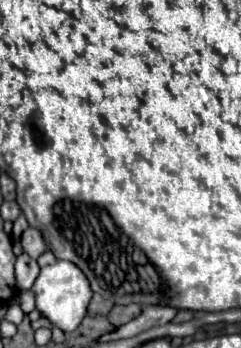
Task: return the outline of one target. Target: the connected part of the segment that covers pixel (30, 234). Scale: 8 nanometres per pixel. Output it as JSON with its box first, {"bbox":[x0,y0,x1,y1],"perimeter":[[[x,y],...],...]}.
{"bbox":[20,227,48,259],"perimeter":[[[28,227],[28,229],[22,233],[20,243],[22,243],[24,253],[28,253],[32,259],[38,259],[38,257],[48,249],[48,247],[44,245],[44,239],[42,239],[40,231],[36,231],[36,229],[32,229],[32,227]]]}

